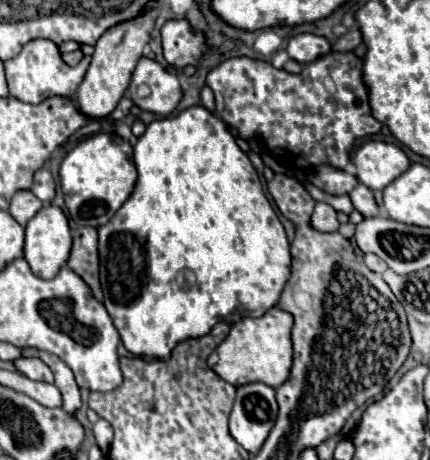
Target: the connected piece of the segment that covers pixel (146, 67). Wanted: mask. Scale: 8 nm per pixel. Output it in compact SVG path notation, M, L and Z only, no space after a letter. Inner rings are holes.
M146 56L138 60L128 90L132 102L140 110L148 110L160 116L168 116L182 98L178 76Z

